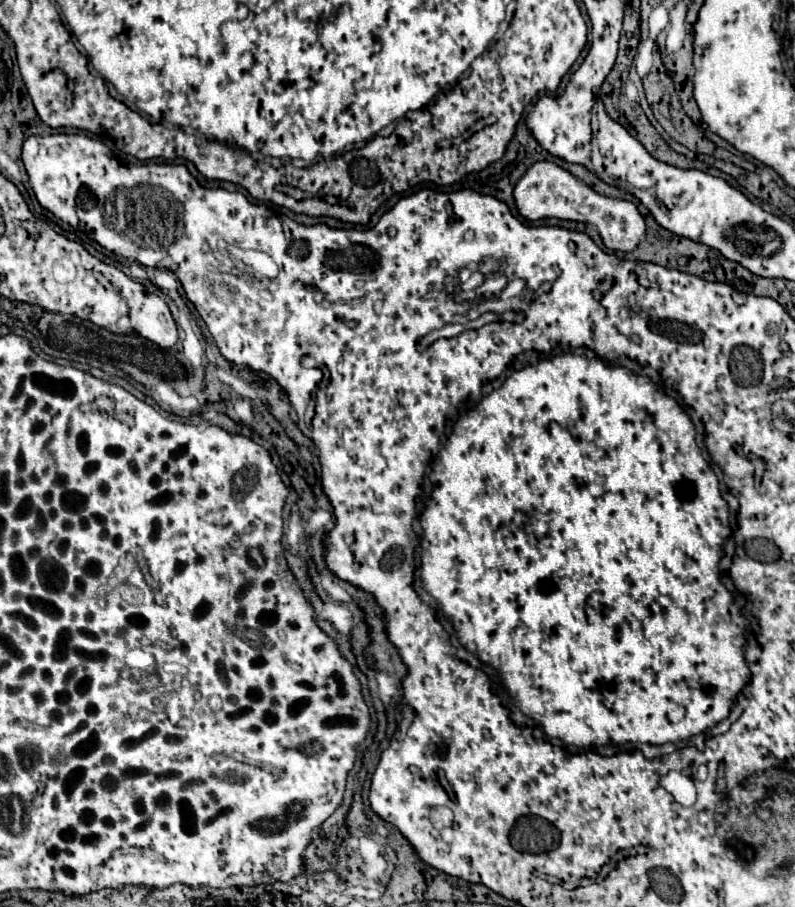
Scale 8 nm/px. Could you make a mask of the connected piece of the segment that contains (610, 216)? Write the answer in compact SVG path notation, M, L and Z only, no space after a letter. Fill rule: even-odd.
M554 162L532 164L516 184L514 198L518 212L526 220L558 218L558 220L576 220L594 224L608 250L622 250L622 252L634 250L644 236L644 218L640 216L638 208L632 202L596 194L592 188L578 182L570 172L562 170Z

